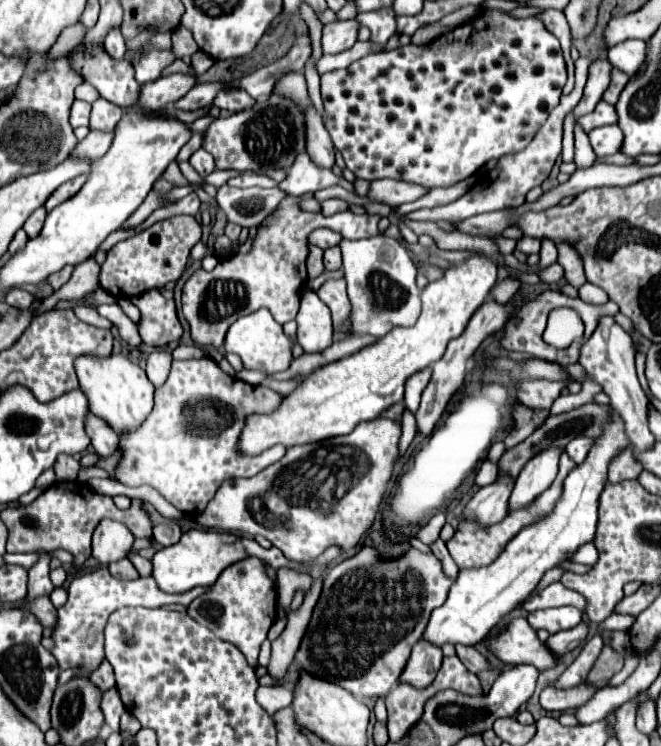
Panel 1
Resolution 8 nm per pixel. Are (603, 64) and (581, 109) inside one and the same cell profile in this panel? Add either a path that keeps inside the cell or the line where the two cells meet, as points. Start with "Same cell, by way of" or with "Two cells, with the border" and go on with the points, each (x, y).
Same cell, by way of (595, 89)

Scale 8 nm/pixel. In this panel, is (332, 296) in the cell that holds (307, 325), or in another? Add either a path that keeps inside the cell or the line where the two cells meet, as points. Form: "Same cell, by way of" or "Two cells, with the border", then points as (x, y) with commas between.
Two cells, with the border (317, 292), (320, 299), (329, 307), (335, 332)

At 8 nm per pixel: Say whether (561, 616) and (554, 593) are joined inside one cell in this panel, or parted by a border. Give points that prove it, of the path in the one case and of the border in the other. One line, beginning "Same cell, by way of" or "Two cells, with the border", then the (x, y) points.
Two cells, with the border (529, 612), (563, 606), (574, 606), (578, 609), (583, 610)

